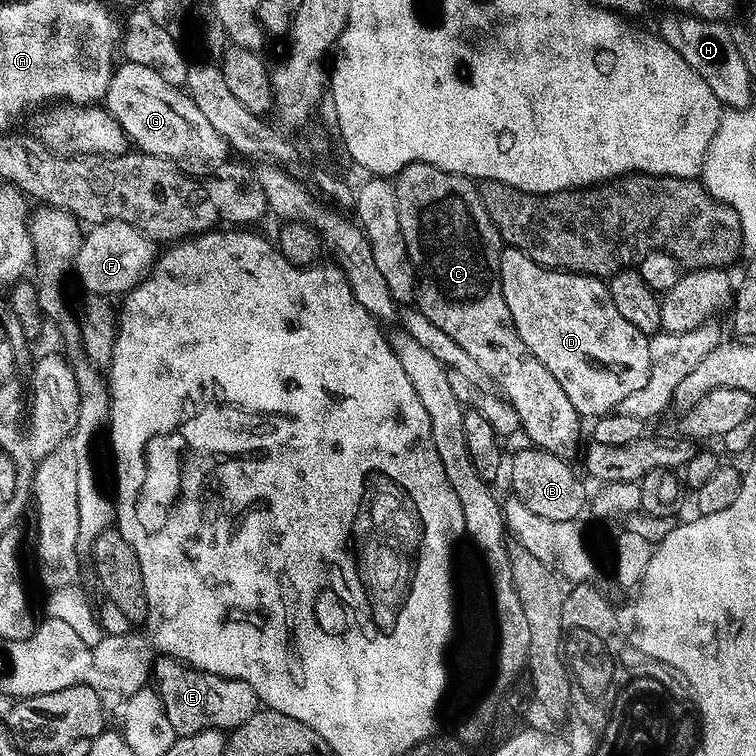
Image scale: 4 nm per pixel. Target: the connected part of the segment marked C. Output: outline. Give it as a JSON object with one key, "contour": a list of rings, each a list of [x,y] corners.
{"contour":[[[426,162],[407,164],[391,181],[394,198],[398,206],[398,226],[408,247],[408,258],[412,261],[418,277],[420,301],[418,307],[442,334],[448,334],[478,362],[478,366],[491,378],[497,389],[504,391],[503,399],[518,412],[521,429],[529,436],[532,446],[546,450],[566,461],[581,447],[580,423],[582,417],[575,406],[566,398],[566,392],[558,386],[558,380],[530,354],[526,342],[518,338],[518,330],[510,318],[506,298],[500,285],[500,232],[494,226],[490,214],[480,201],[480,189],[467,176],[459,176]]]}

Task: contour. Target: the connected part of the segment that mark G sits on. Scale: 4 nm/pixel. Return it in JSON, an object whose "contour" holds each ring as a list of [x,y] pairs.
{"contour":[[[127,62],[121,65],[112,73],[106,107],[139,151],[177,162],[184,162],[184,159],[220,162],[229,155],[230,149],[222,134],[210,126],[206,114],[198,110],[183,87],[168,84],[166,78],[150,70],[150,66]]]}

